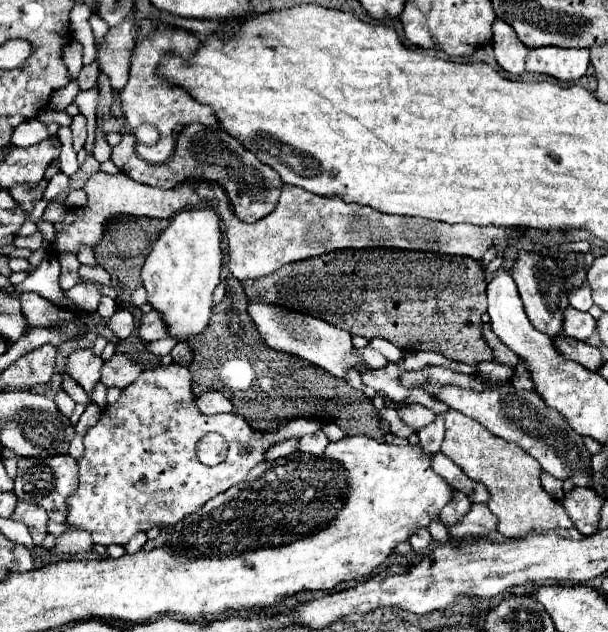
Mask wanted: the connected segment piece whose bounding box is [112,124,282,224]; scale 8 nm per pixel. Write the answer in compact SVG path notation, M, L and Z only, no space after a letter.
M190 124L182 128L182 132L176 138L176 150L164 164L150 164L142 160L136 154L134 134L126 132L122 134L122 142L114 148L112 160L122 174L130 176L136 182L156 186L162 190L174 188L176 184L182 184L186 180L218 182L228 192L234 214L238 214L238 218L248 224L268 216L276 208L282 192L282 180L278 178L278 174L270 166L262 164L250 150L246 150L238 140L228 136L218 126L210 128L202 124Z

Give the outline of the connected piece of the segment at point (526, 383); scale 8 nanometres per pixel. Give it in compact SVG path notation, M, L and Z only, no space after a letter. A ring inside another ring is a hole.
M520 362L516 368L514 368L514 376L512 376L512 386L518 388L518 390L532 390L534 384L530 380L530 372L526 370L526 366Z

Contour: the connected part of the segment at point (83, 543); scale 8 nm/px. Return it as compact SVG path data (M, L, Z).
M66 524L66 530L62 536L56 536L56 544L50 550L52 554L80 554L90 552L94 548L94 542L90 540L90 532L82 528L70 528Z

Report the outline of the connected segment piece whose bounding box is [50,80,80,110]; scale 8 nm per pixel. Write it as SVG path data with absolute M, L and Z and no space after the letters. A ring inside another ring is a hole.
M72 80L72 82L68 82L64 88L60 88L60 90L54 92L52 98L50 98L50 102L54 102L54 108L64 108L64 110L66 110L66 106L74 102L74 98L76 98L78 92L80 92L80 90L78 90L78 82Z

